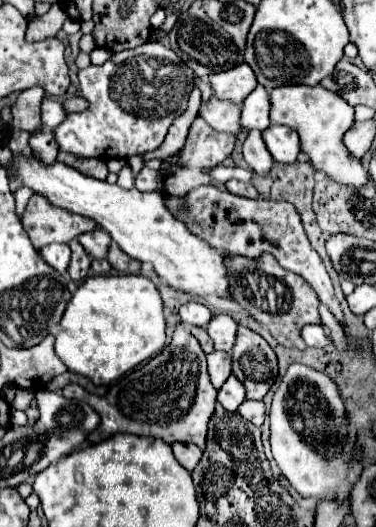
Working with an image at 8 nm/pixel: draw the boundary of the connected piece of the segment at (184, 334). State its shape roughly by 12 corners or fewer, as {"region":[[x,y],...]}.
{"region":[[179,323],[157,357],[105,397],[63,395],[115,433],[203,449],[217,389],[199,341]]}

